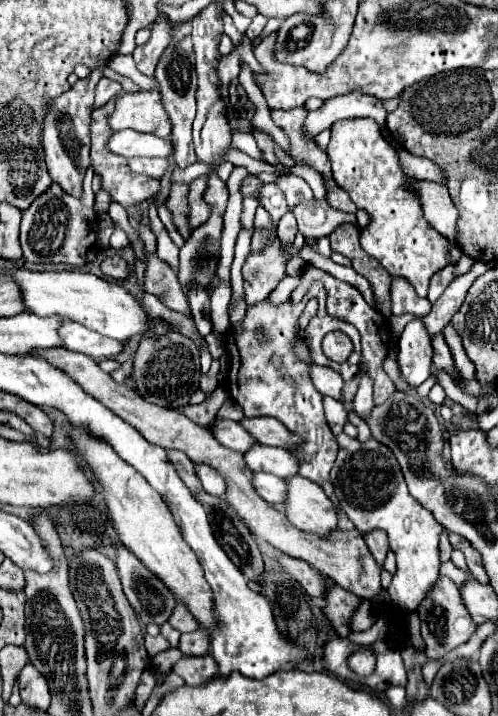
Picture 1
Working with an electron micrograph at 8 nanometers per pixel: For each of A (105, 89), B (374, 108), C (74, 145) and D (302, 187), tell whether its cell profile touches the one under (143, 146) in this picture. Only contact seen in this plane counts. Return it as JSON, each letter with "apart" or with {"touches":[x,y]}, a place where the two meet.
{"A":"apart","B":"apart","C":"apart","D":"apart"}

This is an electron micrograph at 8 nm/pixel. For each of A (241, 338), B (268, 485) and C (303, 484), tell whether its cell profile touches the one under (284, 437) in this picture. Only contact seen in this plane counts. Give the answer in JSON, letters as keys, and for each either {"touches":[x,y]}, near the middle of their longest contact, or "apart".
{"A":{"touches":[283,424]},"B":"apart","C":"apart"}

